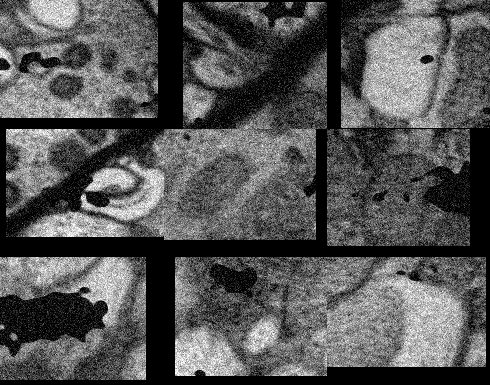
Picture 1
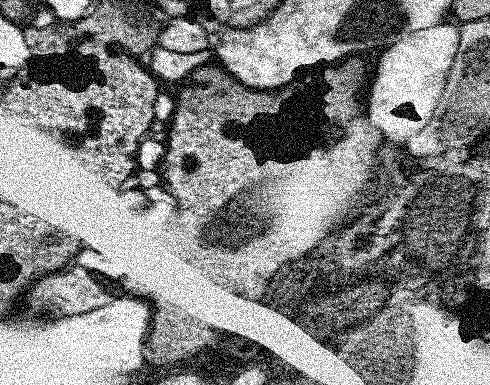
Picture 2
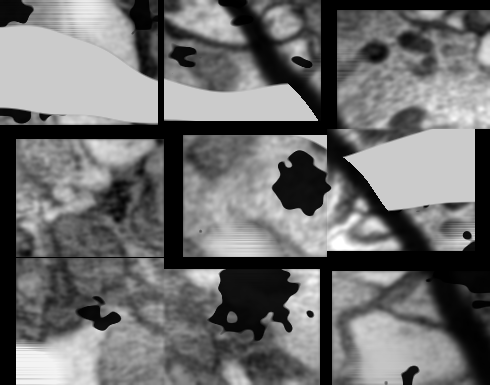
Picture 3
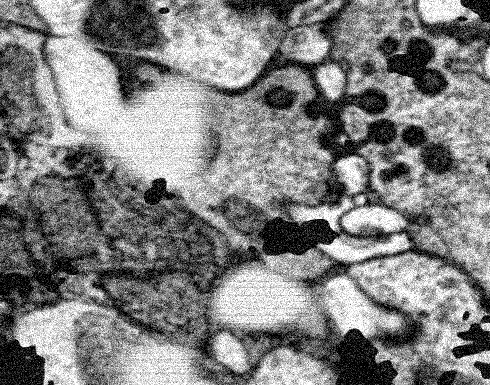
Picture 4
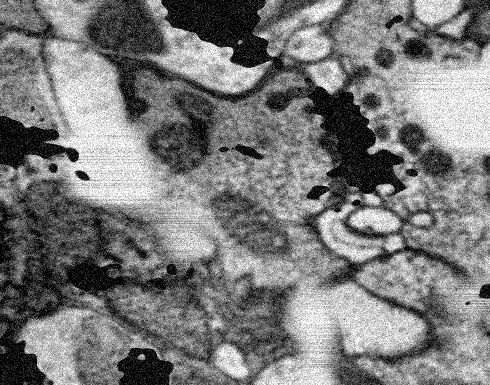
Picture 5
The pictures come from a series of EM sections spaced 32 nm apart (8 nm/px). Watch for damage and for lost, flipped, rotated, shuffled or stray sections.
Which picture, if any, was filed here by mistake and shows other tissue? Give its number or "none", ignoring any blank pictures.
none

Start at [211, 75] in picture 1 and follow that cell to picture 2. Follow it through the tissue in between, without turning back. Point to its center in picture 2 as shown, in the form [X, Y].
[184, 34]

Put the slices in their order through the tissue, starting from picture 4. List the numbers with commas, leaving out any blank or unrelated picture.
4, 1, 5, 3, 2

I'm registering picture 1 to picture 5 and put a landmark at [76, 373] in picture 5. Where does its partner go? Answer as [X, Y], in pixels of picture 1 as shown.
[403, 346]

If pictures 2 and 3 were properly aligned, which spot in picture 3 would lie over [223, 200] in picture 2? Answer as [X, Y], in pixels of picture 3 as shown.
[304, 249]

